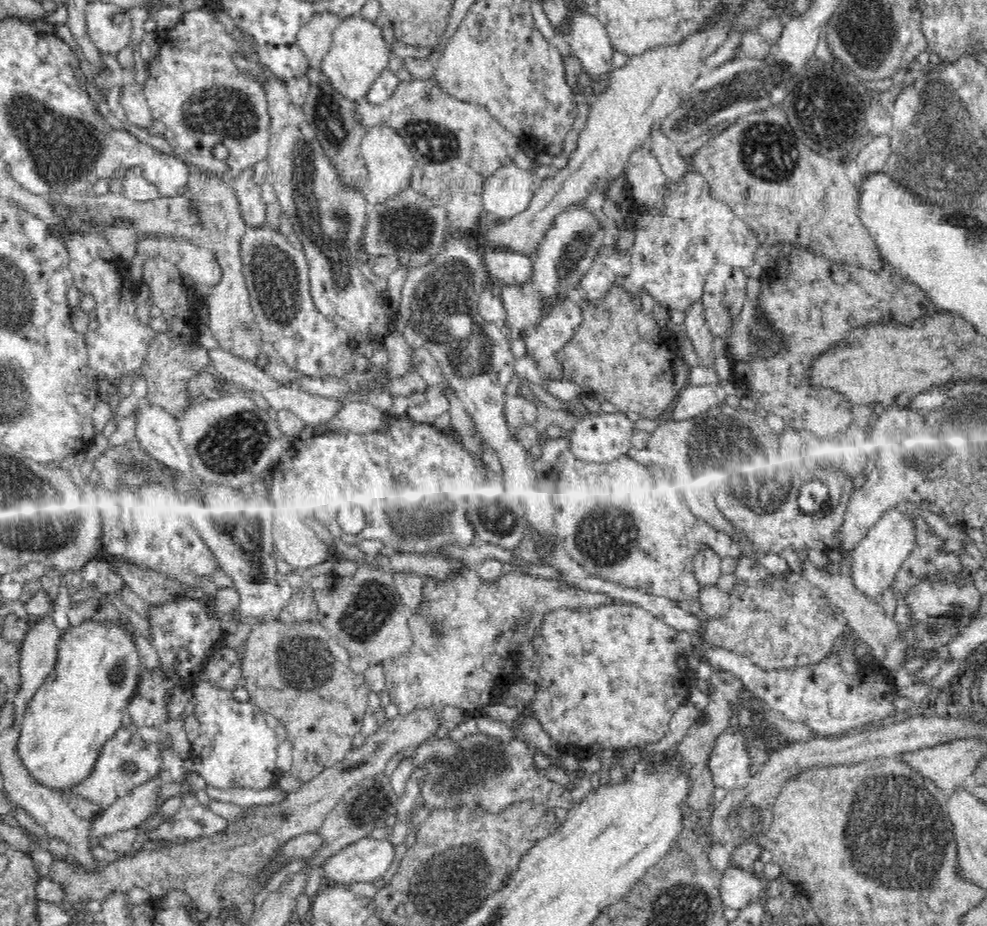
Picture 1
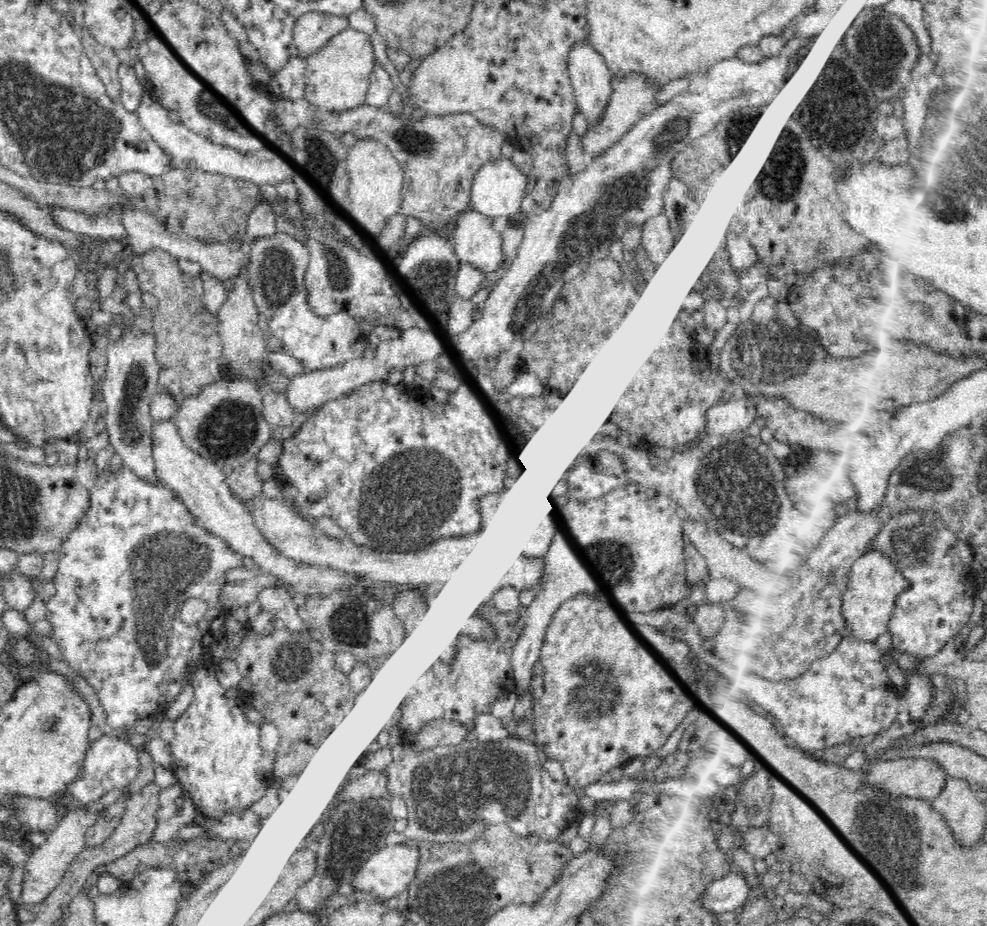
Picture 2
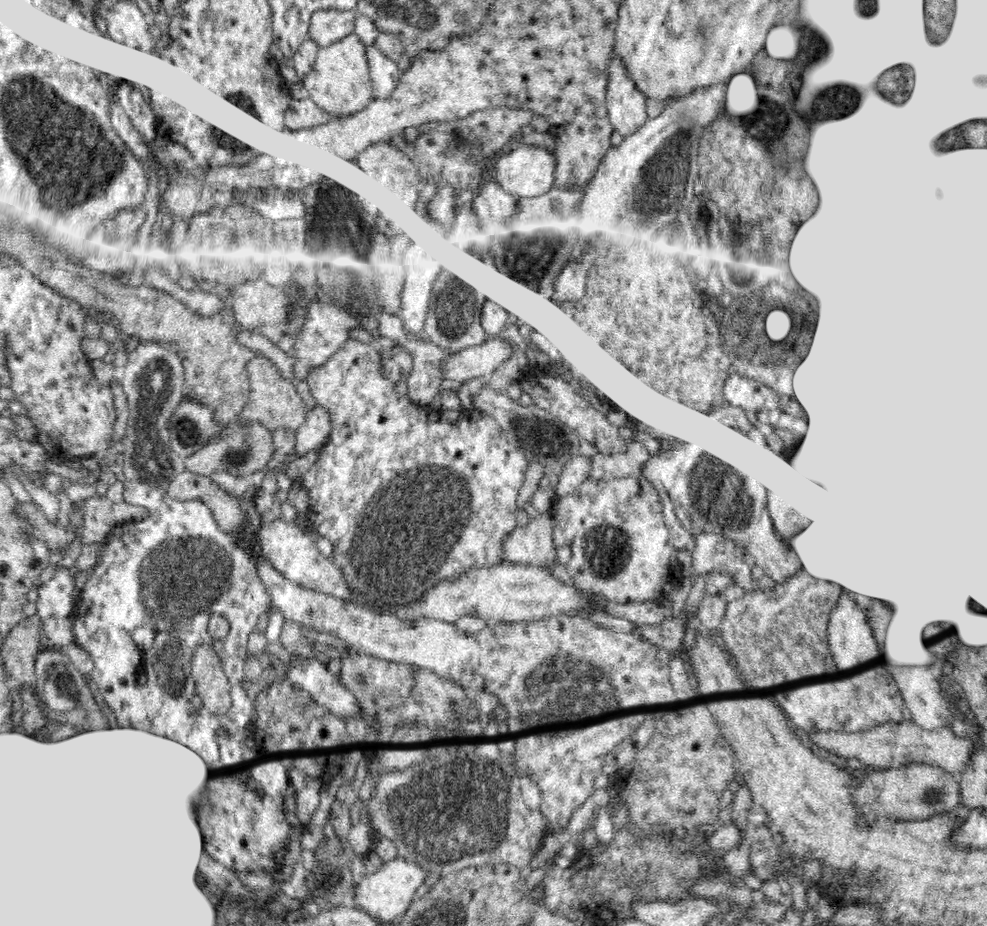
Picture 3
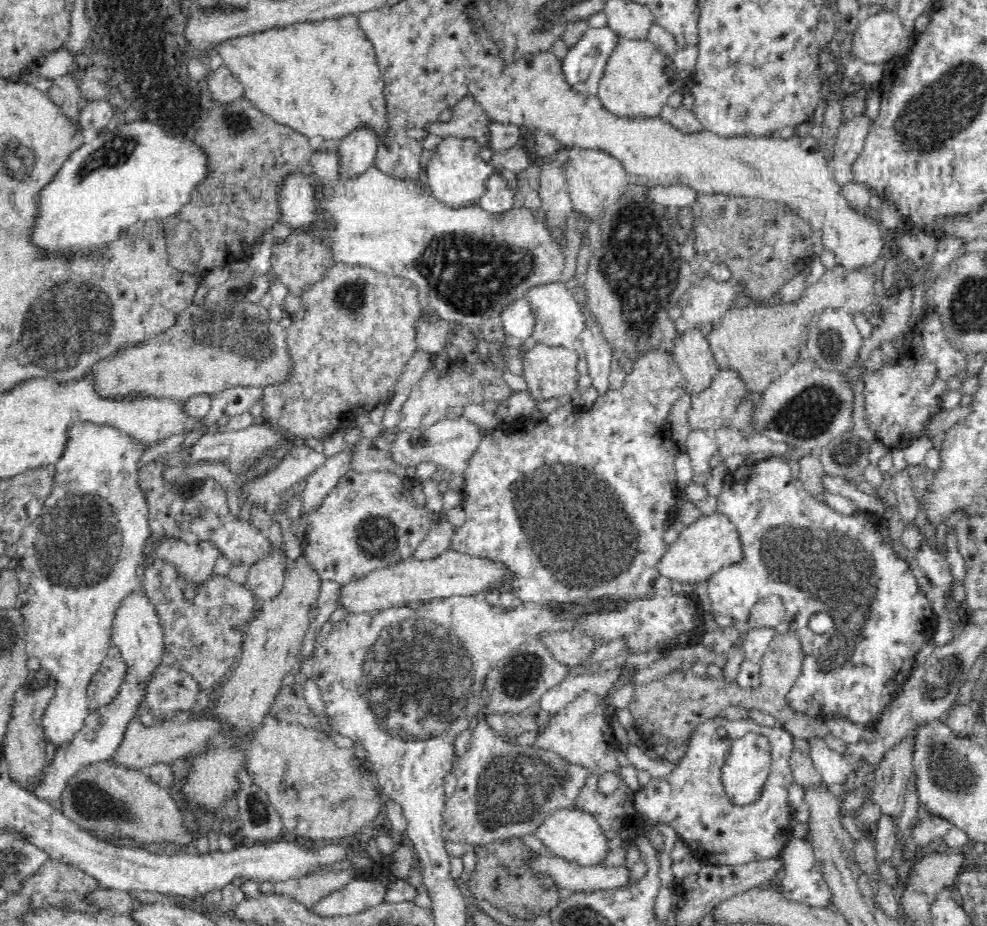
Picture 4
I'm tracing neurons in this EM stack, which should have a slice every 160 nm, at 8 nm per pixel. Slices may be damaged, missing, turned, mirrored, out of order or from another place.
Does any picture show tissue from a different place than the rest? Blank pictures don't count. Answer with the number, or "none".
none

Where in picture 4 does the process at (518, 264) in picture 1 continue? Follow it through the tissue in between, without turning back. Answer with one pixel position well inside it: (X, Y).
(497, 201)

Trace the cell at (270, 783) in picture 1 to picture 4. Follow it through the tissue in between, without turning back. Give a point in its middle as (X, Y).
(689, 800)

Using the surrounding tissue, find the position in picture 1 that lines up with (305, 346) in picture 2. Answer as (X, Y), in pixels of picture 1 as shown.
(302, 364)

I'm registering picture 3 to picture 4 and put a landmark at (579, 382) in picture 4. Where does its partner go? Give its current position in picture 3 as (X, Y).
(421, 384)

